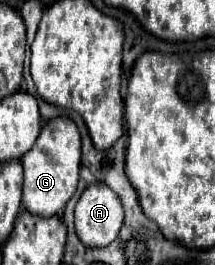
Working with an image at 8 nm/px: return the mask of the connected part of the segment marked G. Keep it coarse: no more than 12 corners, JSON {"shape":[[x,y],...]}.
{"shape":[[48,121],[22,157],[22,207],[62,215],[78,187],[80,133]]}

